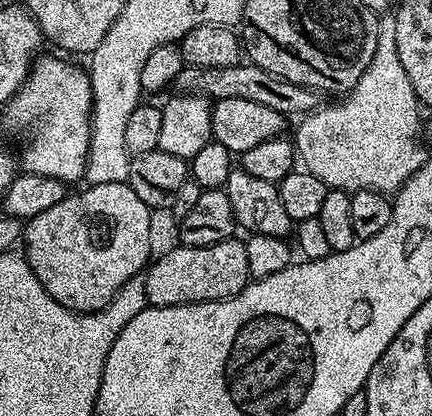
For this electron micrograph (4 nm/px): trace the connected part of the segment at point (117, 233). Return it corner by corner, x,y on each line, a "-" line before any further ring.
127,182
85,187
81,194
69,193
46,212
27,219
22,230
22,253
34,276
58,304
91,314
104,309
126,280
137,277
149,265
154,214

